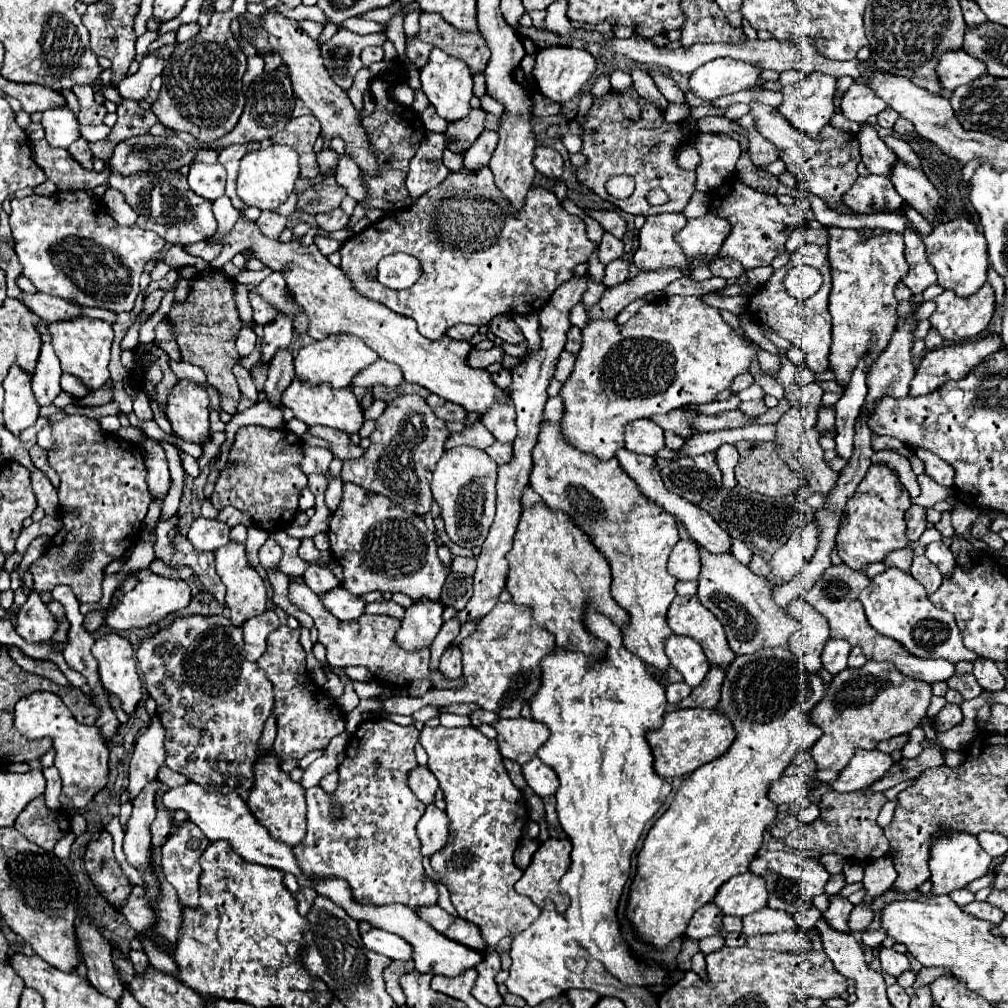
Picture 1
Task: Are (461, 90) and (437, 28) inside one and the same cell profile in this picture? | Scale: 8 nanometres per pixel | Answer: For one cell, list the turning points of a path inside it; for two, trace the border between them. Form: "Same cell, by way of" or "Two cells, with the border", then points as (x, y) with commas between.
Two cells, with the border (422, 65), (426, 64), (429, 60), (431, 51), (438, 47), (444, 50), (444, 52), (451, 55), (454, 54), (460, 60), (466, 61), (473, 75)

